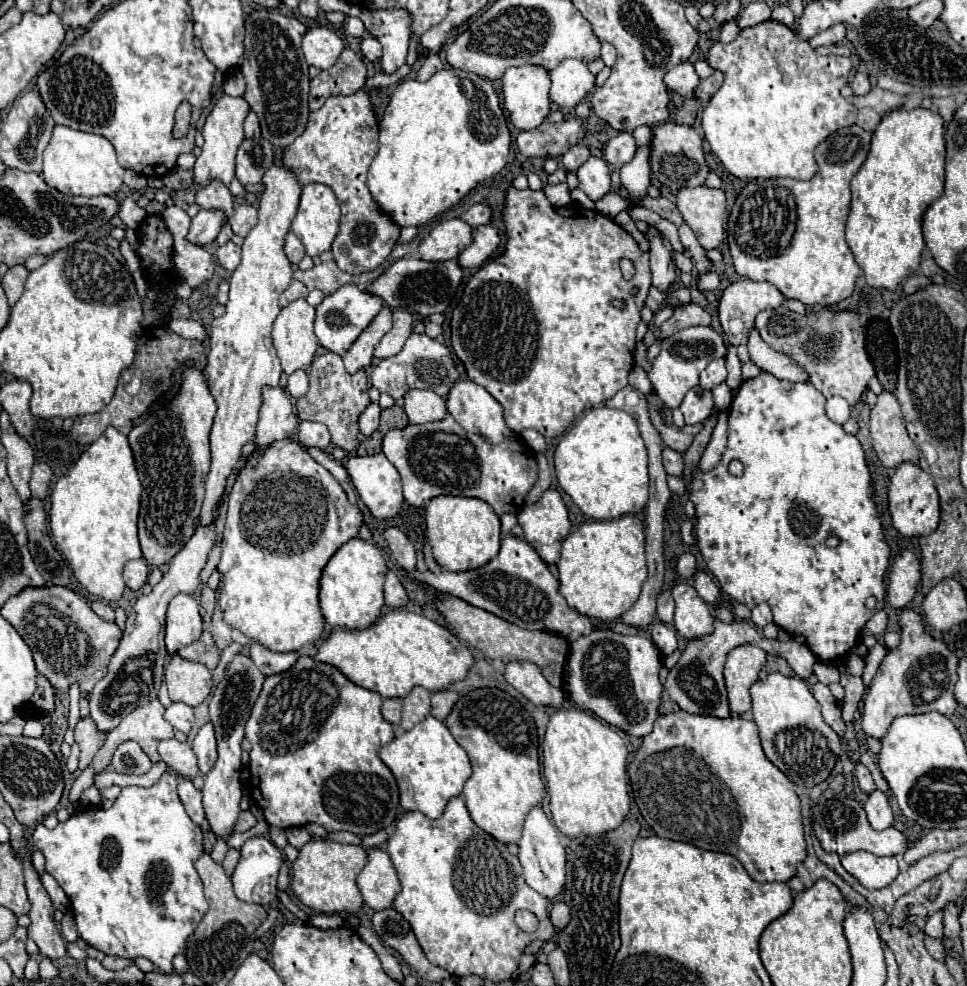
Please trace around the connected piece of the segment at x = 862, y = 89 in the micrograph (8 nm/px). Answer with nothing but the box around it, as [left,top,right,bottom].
[850,74,870,96]

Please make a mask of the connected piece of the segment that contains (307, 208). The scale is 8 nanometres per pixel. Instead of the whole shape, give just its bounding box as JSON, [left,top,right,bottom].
[292,184,340,256]

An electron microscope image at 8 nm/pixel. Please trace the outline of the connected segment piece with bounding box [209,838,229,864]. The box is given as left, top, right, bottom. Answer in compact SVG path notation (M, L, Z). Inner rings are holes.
M217 838L216 844L209 854L216 863L222 864L228 849L226 842L222 838Z

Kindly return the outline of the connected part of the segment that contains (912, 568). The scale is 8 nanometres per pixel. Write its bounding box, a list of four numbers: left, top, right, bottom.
[886,550,920,608]

